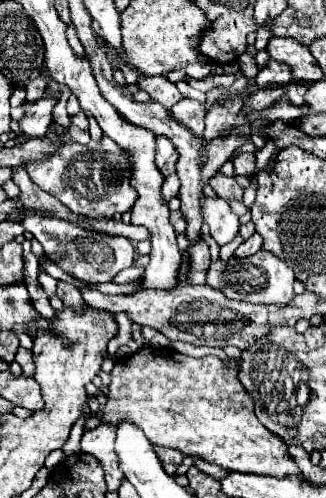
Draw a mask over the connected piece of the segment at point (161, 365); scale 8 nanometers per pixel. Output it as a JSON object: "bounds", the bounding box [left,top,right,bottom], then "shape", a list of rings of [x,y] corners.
{"bounds":[101,346,305,480],"shape":[[[145,346],[137,350],[135,354],[115,362],[111,370],[111,384],[107,394],[109,400],[105,408],[101,408],[103,422],[117,424],[119,420],[131,420],[145,432],[151,444],[175,448],[183,452],[185,456],[199,456],[207,460],[209,464],[217,464],[225,470],[265,474],[275,478],[295,476],[299,480],[305,480],[295,460],[289,456],[287,444],[283,442],[283,438],[269,432],[257,420],[253,412],[253,398],[247,394],[247,390],[237,378],[237,364],[239,364],[239,358],[231,358],[229,362],[223,362],[217,356],[189,358],[169,348]]]}

